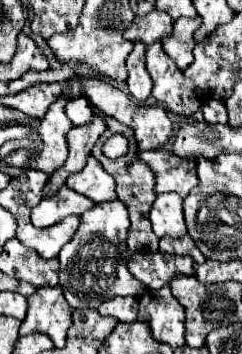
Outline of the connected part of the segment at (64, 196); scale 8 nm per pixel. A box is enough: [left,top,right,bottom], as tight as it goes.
[31,185,95,229]

